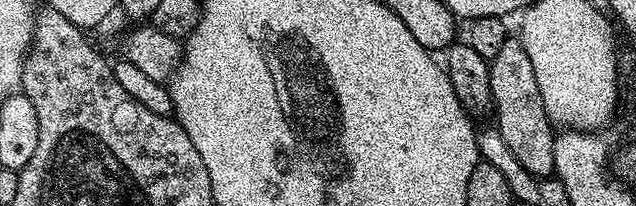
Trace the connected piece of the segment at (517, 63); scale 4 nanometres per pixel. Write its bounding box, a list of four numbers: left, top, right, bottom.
[488,38,555,178]

